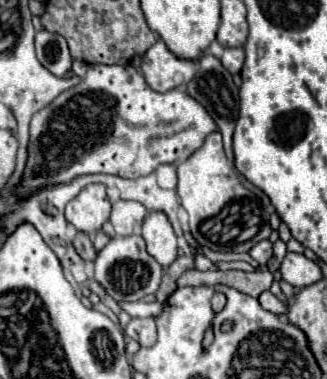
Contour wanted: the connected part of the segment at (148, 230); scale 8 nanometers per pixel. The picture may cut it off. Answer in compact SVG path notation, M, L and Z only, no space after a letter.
M148 212L142 222L142 236L146 240L148 252L162 264L170 266L178 256L178 244L174 228L164 212Z

